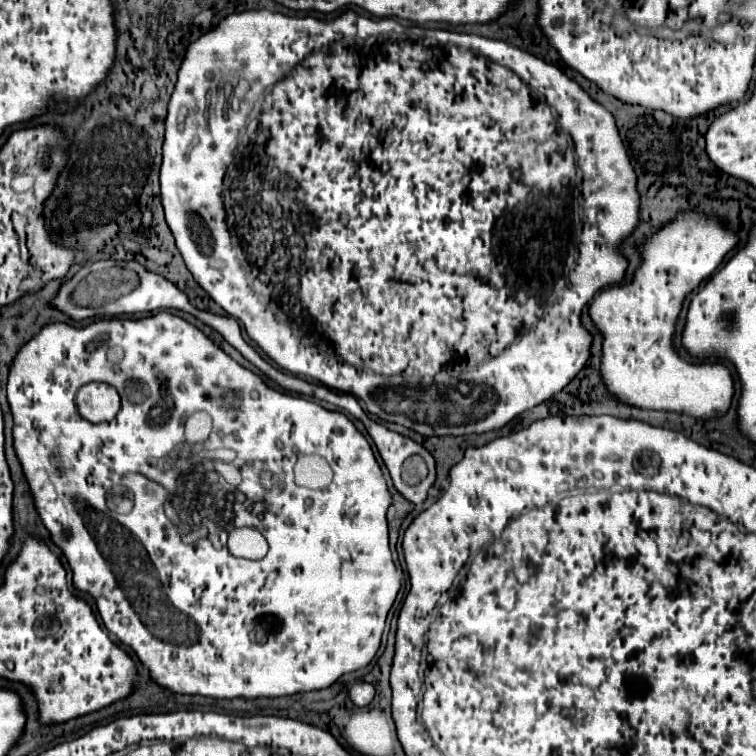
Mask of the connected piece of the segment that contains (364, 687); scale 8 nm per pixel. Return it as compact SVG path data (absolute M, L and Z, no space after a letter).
M354 683L350 689L350 697L358 707L366 707L374 699L374 695L376 695L376 689L370 683Z

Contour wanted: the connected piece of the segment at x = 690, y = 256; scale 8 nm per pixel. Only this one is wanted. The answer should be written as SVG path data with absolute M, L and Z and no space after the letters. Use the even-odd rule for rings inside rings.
M692 211L678 215L668 227L660 229L654 237L650 237L642 247L642 267L636 271L630 285L612 287L602 291L594 303L590 305L590 317L596 323L596 327L604 335L602 343L602 379L610 393L630 405L642 407L642 409L664 409L664 411L676 411L686 413L692 417L714 417L722 415L732 401L734 385L730 369L716 363L706 365L692 365L678 357L672 335L674 335L674 321L680 315L684 297L700 285L702 279L710 277L718 265L722 263L722 257L736 245L736 235L728 231L722 223L718 223L716 217L696 215Z

